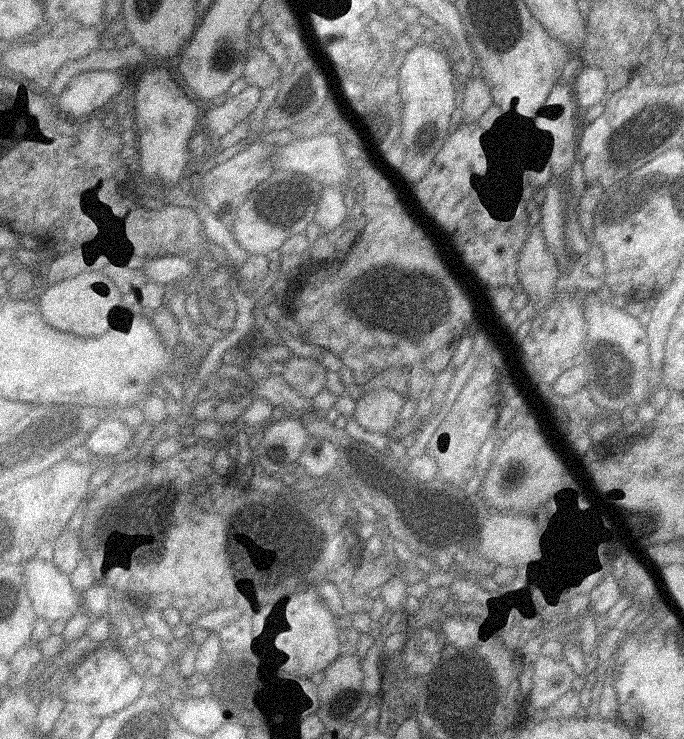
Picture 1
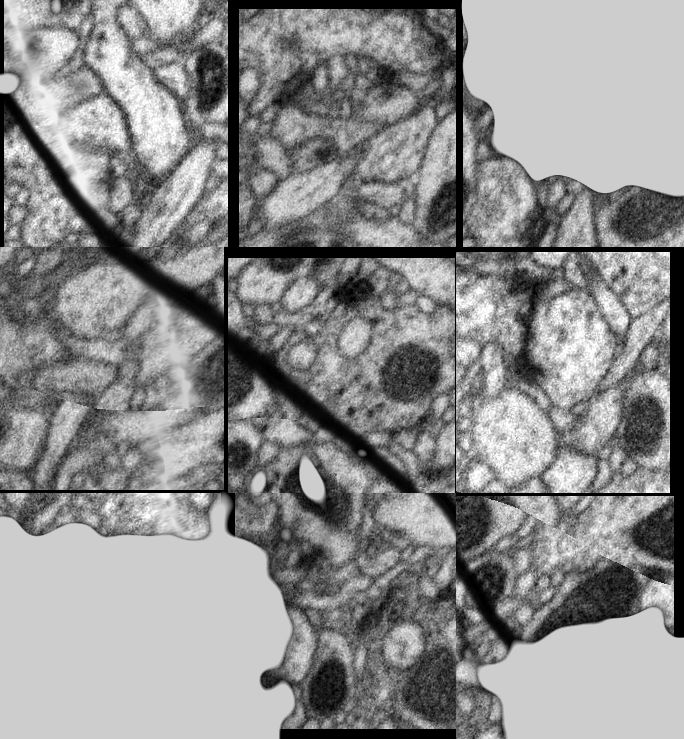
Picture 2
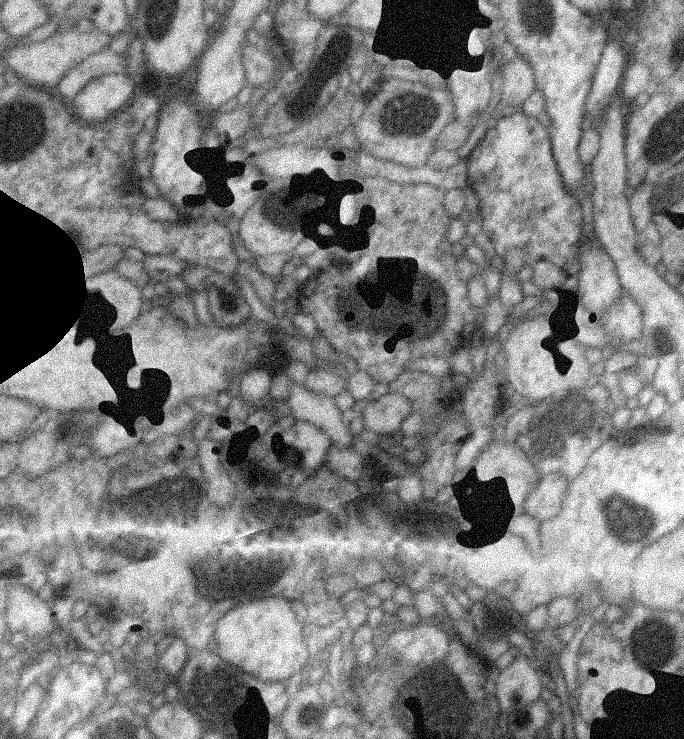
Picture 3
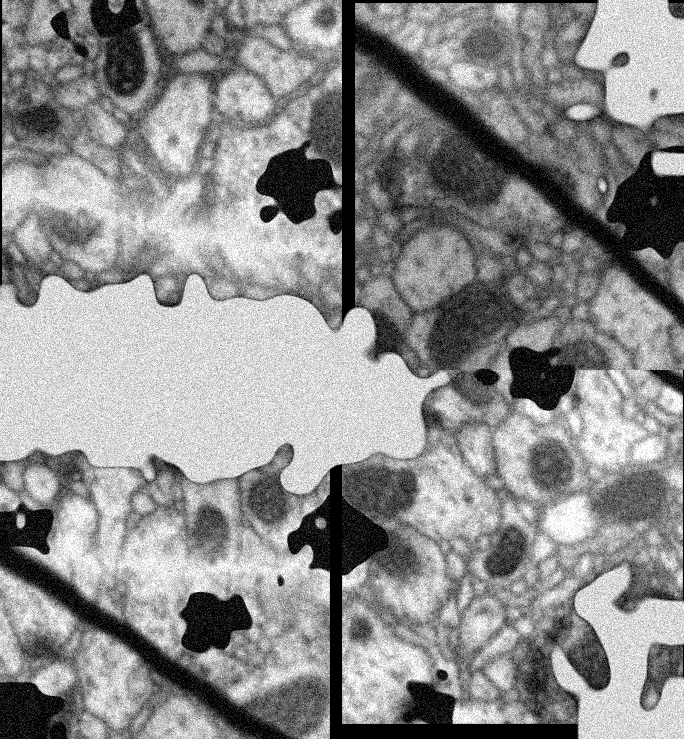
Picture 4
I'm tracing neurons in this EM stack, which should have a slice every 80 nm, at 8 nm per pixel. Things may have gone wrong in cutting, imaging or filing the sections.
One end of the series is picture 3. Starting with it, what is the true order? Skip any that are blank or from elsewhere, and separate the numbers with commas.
3, 1, 4, 2

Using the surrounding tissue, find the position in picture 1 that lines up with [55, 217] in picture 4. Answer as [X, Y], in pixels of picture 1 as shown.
[309, 202]

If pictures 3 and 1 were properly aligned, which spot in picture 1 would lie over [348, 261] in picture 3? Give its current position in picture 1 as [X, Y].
[338, 255]

